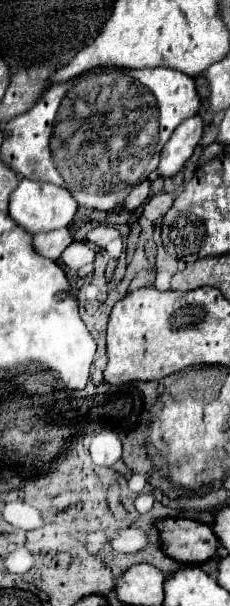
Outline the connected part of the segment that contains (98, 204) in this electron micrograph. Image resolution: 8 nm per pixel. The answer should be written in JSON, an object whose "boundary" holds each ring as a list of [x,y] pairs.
{"boundary":[[[72,190],[72,196],[84,208],[108,212],[108,210],[114,210],[116,206],[120,206],[126,200],[128,190],[118,190],[118,192],[110,192],[110,194],[86,194],[86,192],[80,192],[80,190]]]}

